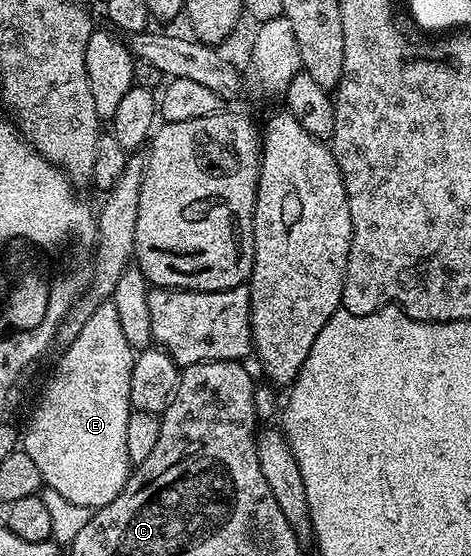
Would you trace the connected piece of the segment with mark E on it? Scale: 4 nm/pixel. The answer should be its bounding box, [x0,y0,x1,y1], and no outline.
[20,300,136,509]

